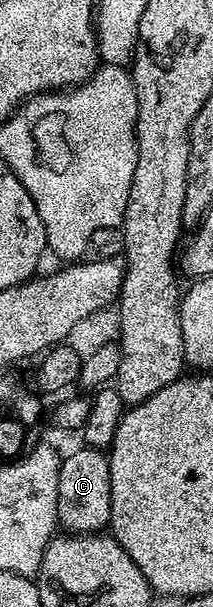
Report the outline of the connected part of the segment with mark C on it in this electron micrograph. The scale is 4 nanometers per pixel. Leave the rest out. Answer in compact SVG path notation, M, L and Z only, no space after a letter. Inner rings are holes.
M80 446L61 461L57 487L57 519L69 534L97 534L109 528L111 478L109 457L102 449Z

